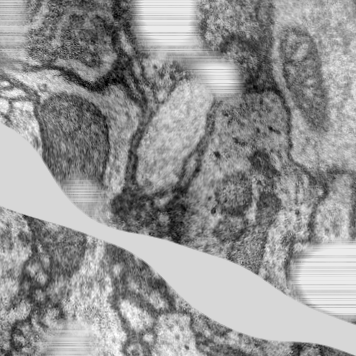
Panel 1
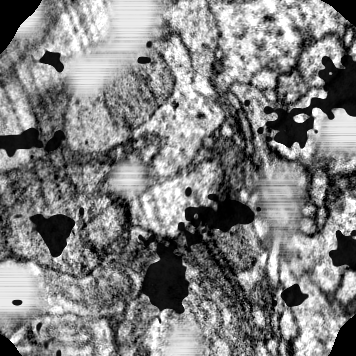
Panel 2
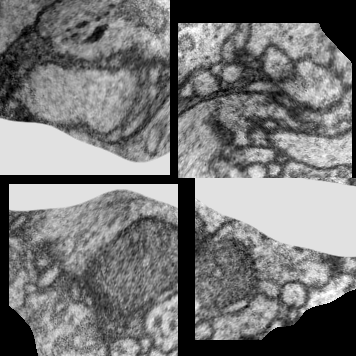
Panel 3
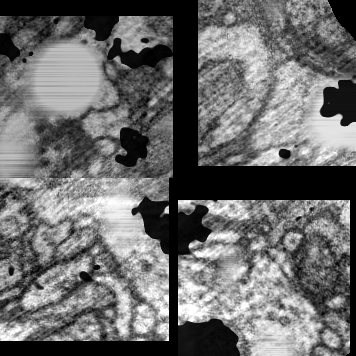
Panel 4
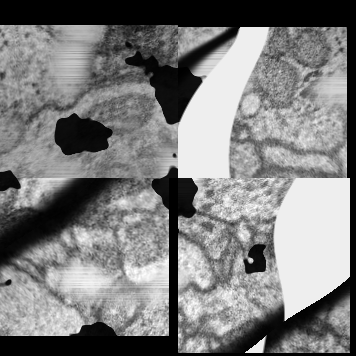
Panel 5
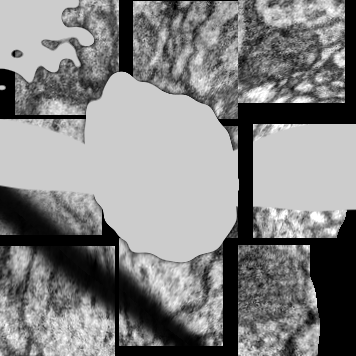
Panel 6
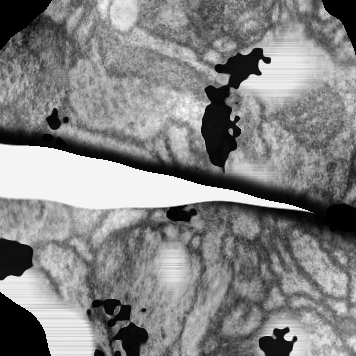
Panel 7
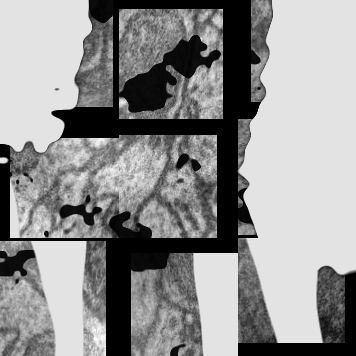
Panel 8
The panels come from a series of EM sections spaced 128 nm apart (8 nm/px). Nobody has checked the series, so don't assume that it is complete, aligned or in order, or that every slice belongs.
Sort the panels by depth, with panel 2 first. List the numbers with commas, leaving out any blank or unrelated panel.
2, 8, 1, 5, 3, 6, 7, 4

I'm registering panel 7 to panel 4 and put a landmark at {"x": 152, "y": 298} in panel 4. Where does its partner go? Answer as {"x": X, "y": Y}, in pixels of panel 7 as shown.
{"x": 300, "y": 182}

